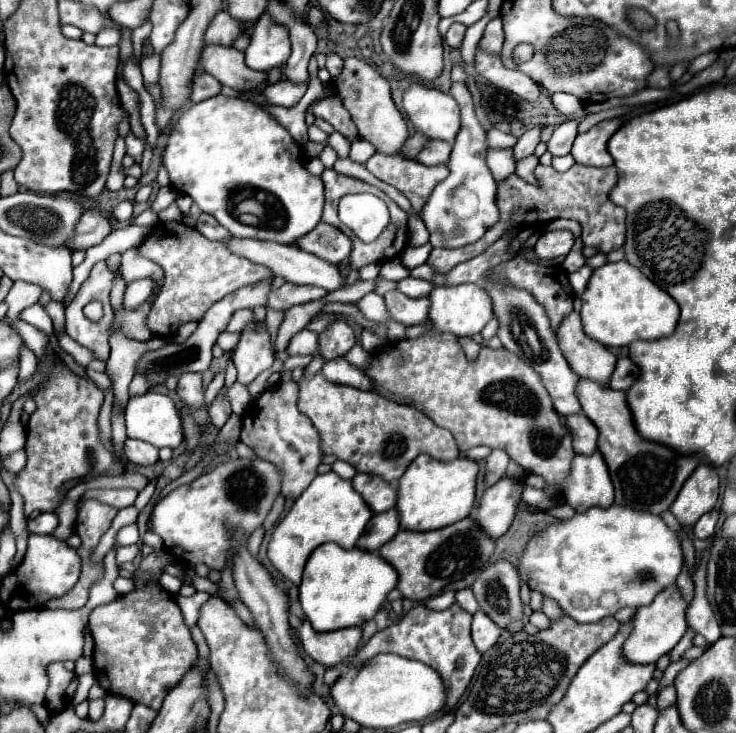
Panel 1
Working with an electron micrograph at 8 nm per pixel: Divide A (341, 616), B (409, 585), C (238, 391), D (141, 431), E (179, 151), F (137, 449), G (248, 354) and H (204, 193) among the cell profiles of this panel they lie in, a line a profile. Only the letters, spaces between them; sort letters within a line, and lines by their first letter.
A
B
C
D
E H
F
G

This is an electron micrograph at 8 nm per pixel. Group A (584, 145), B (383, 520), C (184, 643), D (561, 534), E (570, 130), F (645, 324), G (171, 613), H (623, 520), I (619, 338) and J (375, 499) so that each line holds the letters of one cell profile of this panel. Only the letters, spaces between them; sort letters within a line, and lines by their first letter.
A
B
C G
D H
E
F I
J

